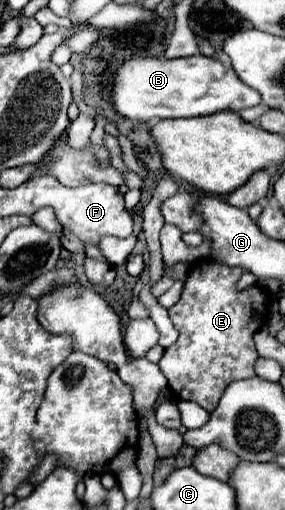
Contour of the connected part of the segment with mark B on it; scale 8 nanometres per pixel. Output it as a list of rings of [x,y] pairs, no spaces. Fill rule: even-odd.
[[[204,55],[180,59],[134,57],[118,65],[118,69],[112,73],[112,79],[112,103],[116,111],[134,121],[150,121],[154,117],[200,117],[224,109],[242,111],[260,103],[258,91],[242,83],[232,67]]]

